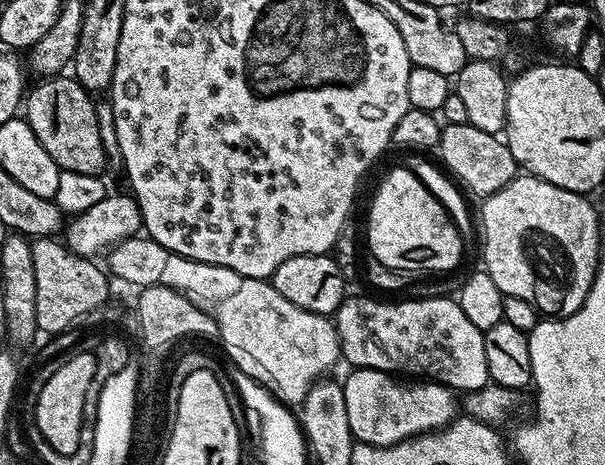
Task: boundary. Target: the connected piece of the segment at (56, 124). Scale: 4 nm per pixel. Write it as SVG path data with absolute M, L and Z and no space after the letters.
M56 75L40 80L34 90L26 94L23 105L23 115L31 125L35 137L43 149L50 154L58 168L62 171L73 171L81 174L100 174L107 165L107 156L103 149L102 137L99 136L98 115L94 98L77 79L71 75Z

